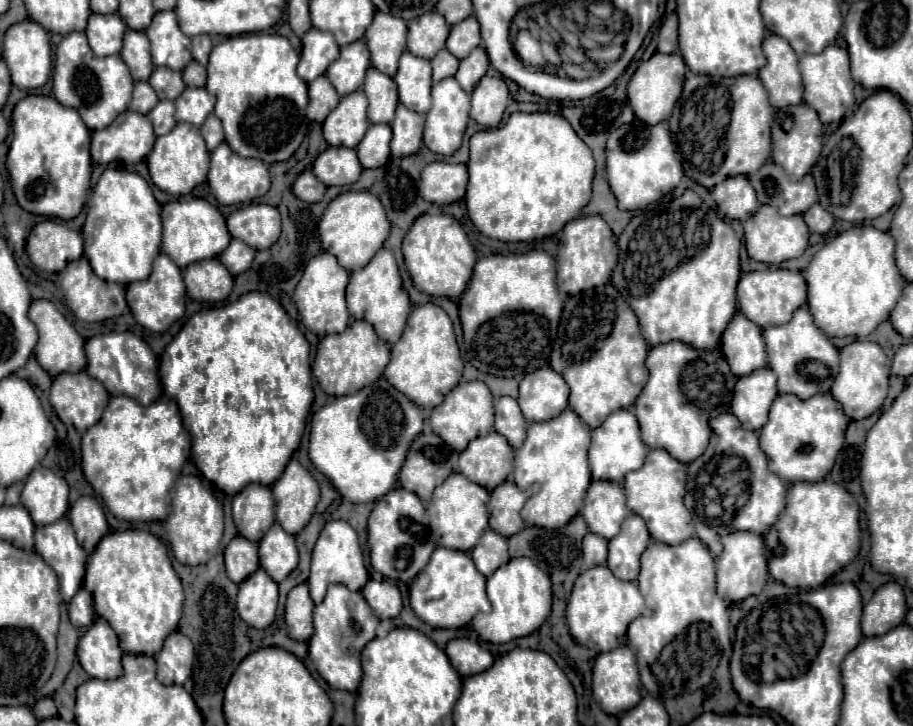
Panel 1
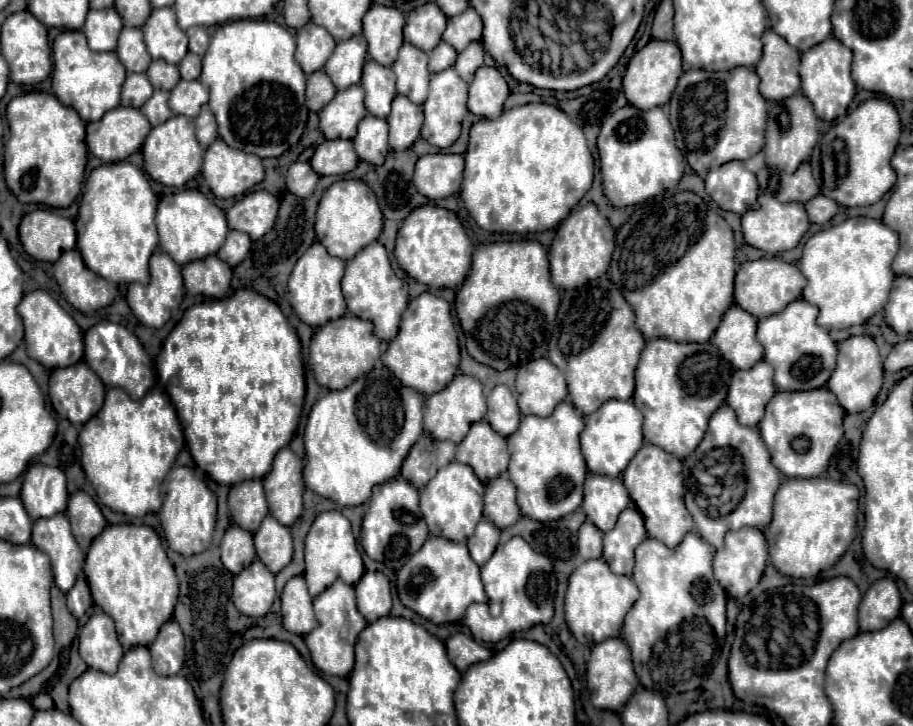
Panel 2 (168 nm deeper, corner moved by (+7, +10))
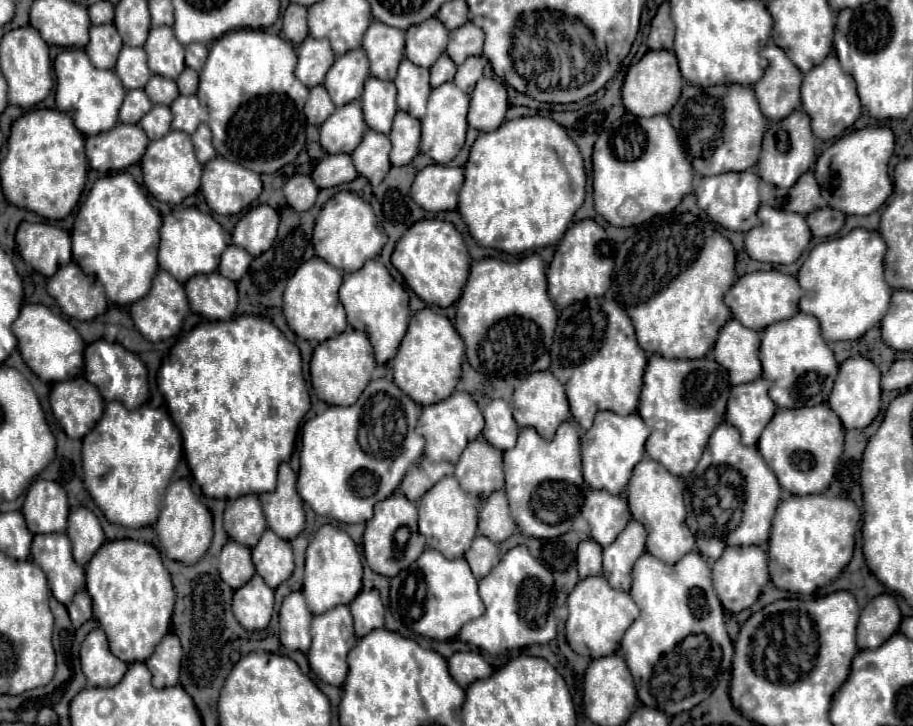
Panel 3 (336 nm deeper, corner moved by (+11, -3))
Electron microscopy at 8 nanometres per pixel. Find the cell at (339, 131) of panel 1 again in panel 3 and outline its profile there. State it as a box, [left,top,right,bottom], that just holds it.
[321,101,367,153]

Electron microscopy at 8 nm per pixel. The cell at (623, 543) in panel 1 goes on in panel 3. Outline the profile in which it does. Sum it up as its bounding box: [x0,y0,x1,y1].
[603,521,645,591]

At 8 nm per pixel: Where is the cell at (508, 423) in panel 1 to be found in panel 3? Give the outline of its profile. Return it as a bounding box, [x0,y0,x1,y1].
[483,399,519,451]

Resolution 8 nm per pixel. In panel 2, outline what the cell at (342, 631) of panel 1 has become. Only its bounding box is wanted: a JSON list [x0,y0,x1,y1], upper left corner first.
[305,580,367,676]

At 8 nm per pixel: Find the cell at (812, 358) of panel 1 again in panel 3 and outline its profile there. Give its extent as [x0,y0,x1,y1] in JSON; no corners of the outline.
[759,311,839,409]

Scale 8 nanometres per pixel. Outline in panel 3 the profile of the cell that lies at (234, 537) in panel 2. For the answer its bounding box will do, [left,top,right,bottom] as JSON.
[219,541,255,589]

